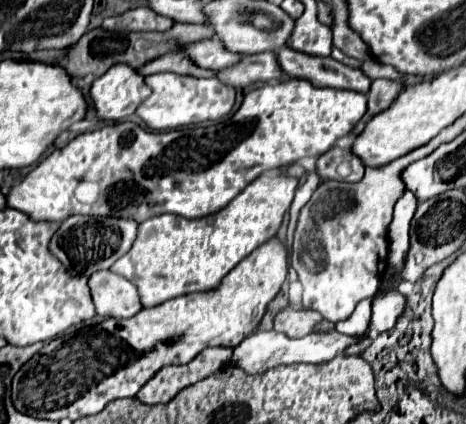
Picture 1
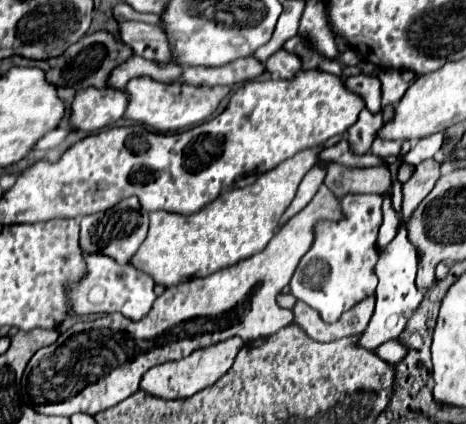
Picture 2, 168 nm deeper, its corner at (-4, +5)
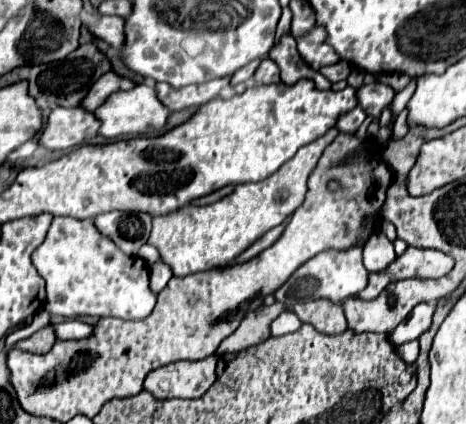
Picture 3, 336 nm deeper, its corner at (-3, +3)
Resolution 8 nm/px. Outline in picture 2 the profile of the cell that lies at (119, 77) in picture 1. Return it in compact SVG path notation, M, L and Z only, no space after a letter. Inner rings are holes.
M88 88L78 92L70 106L70 128L80 132L98 132L116 124L126 108L128 96L114 88Z

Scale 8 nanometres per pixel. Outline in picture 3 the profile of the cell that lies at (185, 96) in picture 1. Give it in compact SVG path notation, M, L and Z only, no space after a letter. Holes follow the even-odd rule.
M137 84L133 90L119 90L115 94L111 94L97 110L95 116L101 120L101 128L99 134L113 140L117 136L125 136L125 134L153 134L157 130L165 128L165 122L171 116L171 110L167 106L163 106L163 102L159 102L157 92L153 86L149 84Z

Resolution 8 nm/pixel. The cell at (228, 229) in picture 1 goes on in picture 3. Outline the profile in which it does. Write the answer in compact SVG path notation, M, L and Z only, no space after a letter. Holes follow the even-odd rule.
M337 128L329 130L323 138L299 148L295 158L291 158L291 162L285 162L269 178L253 184L241 184L233 194L221 198L219 202L213 202L209 206L183 206L177 212L155 216L153 230L147 242L159 250L161 262L165 262L173 270L173 276L189 276L195 272L231 264L267 230L281 224L283 218L287 218L295 212L297 206L301 206L307 194L307 178L317 166L323 150L335 140L337 134Z

